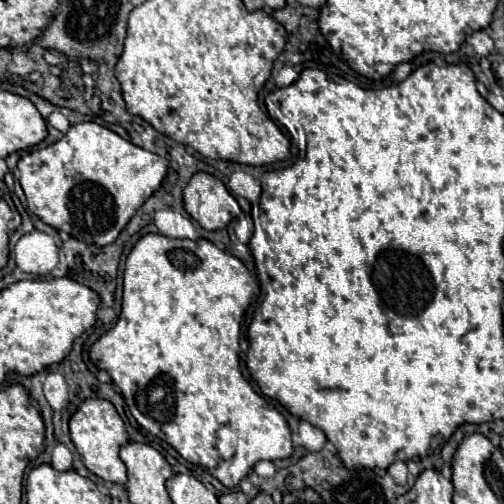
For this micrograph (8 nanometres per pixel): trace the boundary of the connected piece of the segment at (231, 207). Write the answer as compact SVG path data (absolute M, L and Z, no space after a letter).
M198 172L184 188L184 208L204 230L222 230L240 214L226 186L212 174Z

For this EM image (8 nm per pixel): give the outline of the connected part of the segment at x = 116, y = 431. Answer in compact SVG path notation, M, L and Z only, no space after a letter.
M86 398L78 412L70 418L70 438L76 446L76 452L80 454L84 466L94 472L96 476L114 482L114 484L126 484L126 466L118 456L120 446L128 442L128 434L124 428L122 418L118 416L116 408L108 400L100 398Z

